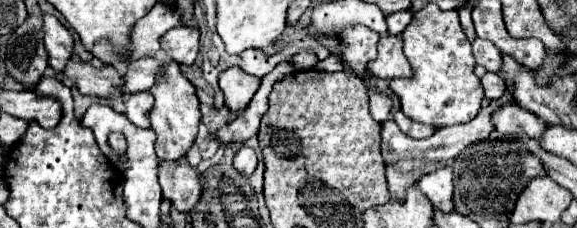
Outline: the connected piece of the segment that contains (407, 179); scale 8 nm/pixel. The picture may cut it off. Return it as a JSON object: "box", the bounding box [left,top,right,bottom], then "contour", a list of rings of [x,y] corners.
{"box":[382,89,514,199],"contour":[[[506,89],[506,93],[492,101],[488,107],[482,107],[480,113],[476,115],[476,119],[464,123],[464,125],[452,125],[452,127],[440,127],[436,129],[430,137],[426,139],[412,139],[406,133],[400,131],[400,127],[388,119],[382,123],[382,157],[386,163],[386,177],[388,177],[388,191],[394,199],[404,199],[406,197],[406,189],[412,187],[420,177],[438,171],[440,167],[446,167],[450,161],[454,161],[468,145],[472,143],[480,143],[486,141],[488,135],[494,131],[494,123],[492,123],[492,113],[496,109],[500,109],[502,105],[514,103],[514,95],[510,89]]]}

